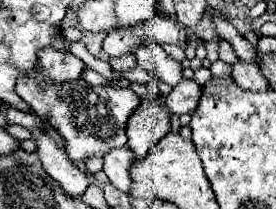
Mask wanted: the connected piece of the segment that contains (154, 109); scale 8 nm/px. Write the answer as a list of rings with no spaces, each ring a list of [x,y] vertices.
[[[158,82],[154,84],[132,84],[130,86],[138,98],[138,110],[128,118],[126,136],[128,148],[136,158],[146,158],[148,150],[170,132],[170,114],[158,104]]]

